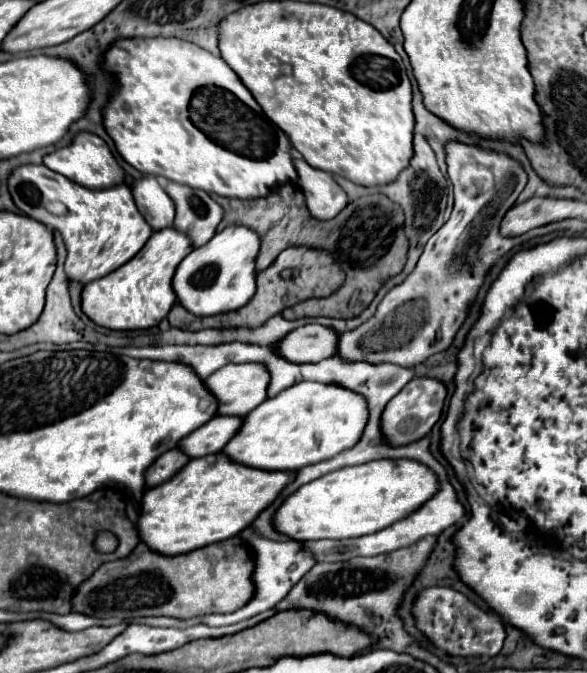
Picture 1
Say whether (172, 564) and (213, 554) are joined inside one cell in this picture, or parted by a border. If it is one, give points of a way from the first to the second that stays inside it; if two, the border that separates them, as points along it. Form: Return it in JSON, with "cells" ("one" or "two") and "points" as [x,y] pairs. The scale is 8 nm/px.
{"cells":"one","points":[[192,557]]}

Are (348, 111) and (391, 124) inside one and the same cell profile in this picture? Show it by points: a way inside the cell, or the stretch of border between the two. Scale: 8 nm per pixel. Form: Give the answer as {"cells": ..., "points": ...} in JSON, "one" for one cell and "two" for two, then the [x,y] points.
{"cells":"one","points":[[367,125]]}

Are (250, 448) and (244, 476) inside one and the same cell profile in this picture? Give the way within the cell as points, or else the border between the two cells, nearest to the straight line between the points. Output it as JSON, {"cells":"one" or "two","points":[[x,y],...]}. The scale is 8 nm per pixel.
{"cells":"two","points":[[223,452],[232,461],[248,465],[248,467],[297,472]]}

